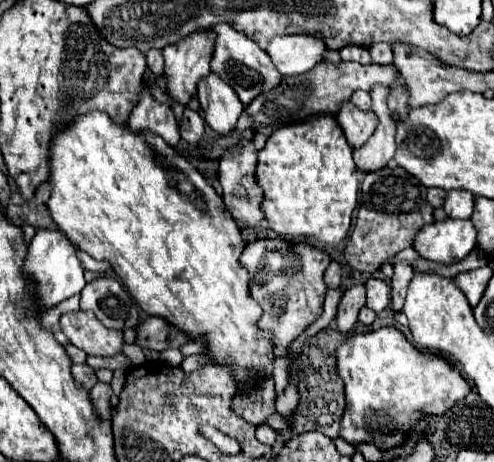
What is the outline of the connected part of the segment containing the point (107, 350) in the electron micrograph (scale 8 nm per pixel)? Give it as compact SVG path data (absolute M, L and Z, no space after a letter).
M66 312L60 318L62 332L70 338L70 342L92 356L110 358L122 352L124 334L122 330L110 330L94 318L90 312Z

